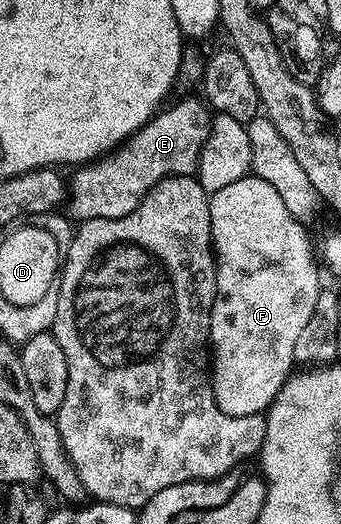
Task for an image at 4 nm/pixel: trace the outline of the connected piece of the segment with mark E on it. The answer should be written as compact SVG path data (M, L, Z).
M201 99L182 100L179 104L163 107L143 128L136 131L122 141L113 152L79 167L74 177L68 180L68 216L71 221L81 222L95 220L96 218L124 218L124 214L132 214L136 206L149 192L154 189L161 180L169 176L194 176L198 170L198 159L202 153L202 147L206 145L206 139L210 133L212 112Z

